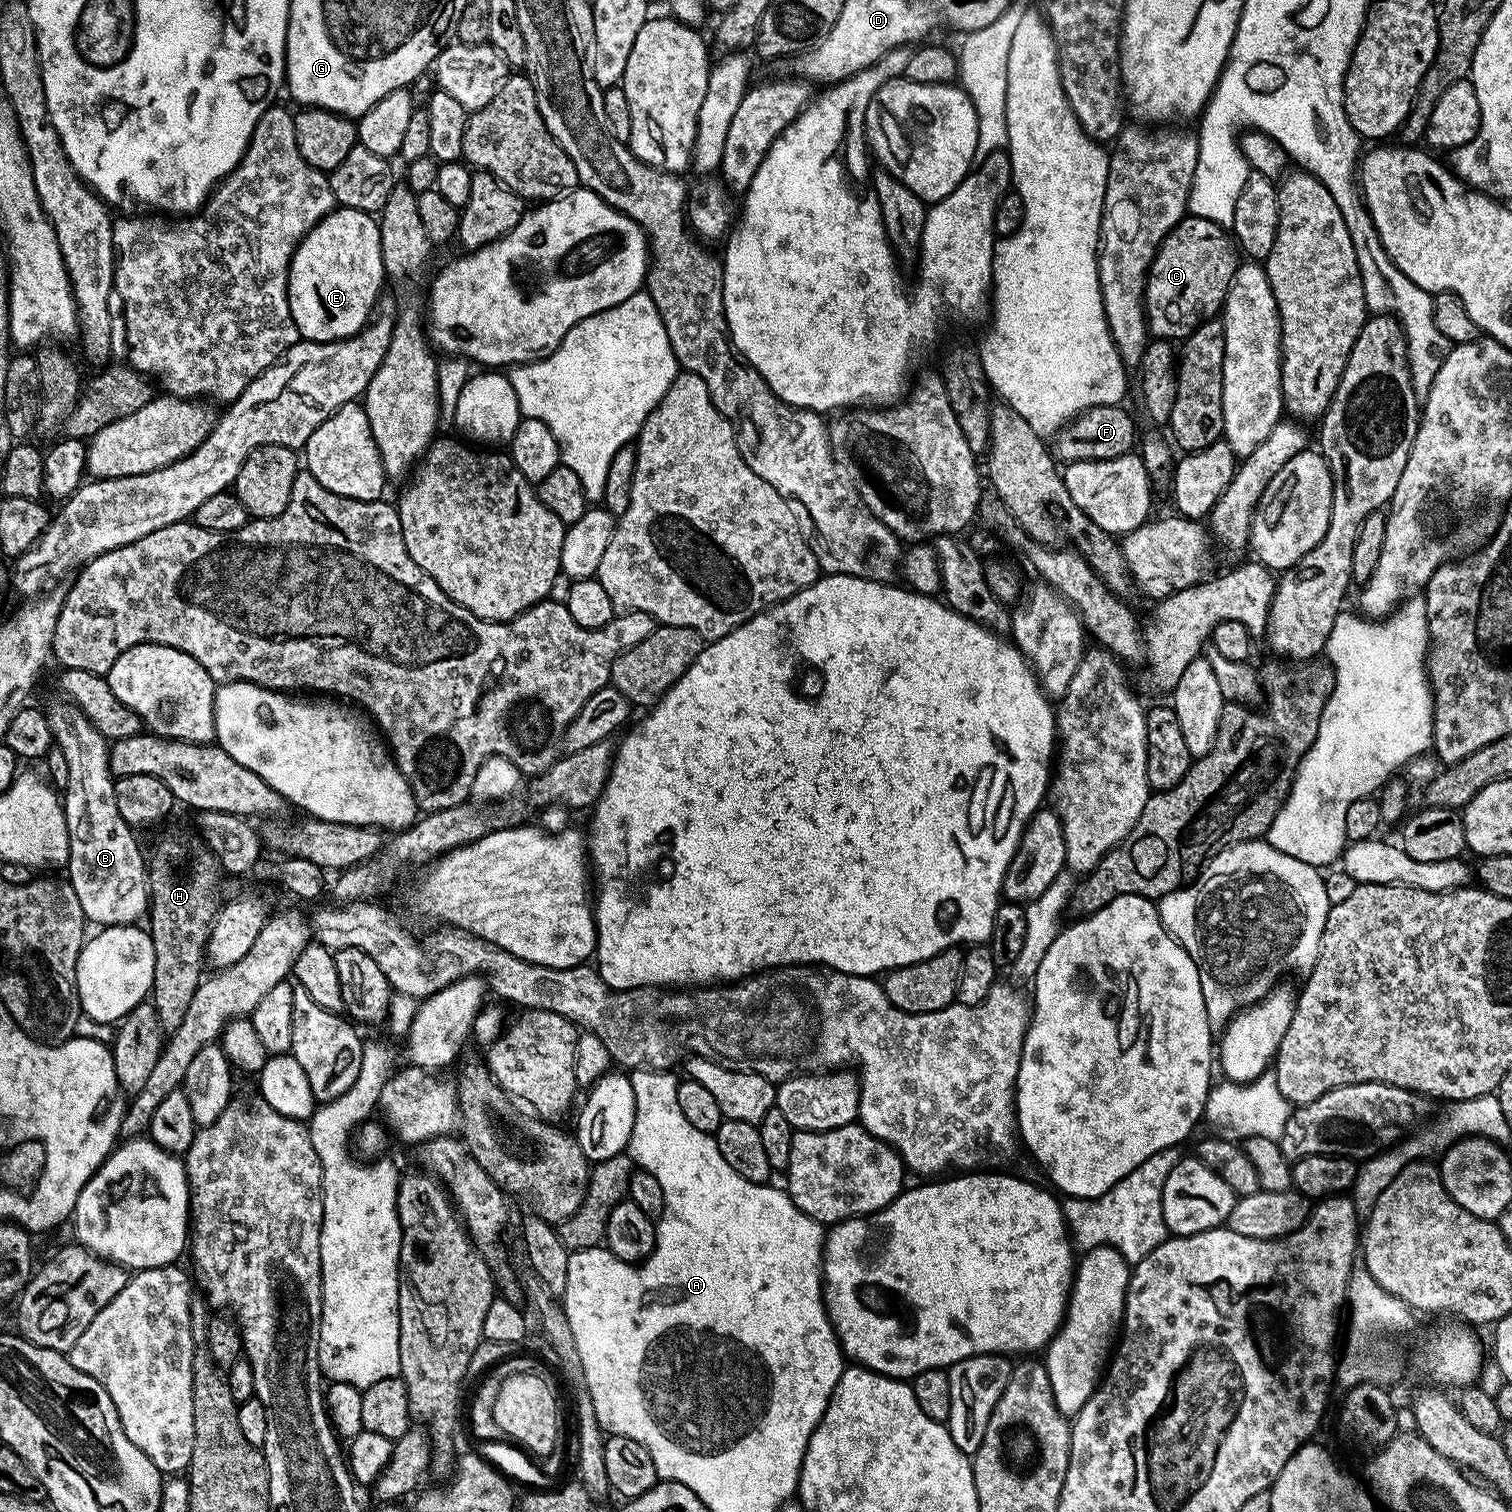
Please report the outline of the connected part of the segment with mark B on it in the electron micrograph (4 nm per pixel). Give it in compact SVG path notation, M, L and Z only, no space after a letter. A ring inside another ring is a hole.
M63 702L64 704L56 704L52 708L52 712L47 713L50 722L50 730L55 747L62 750L62 754L66 757L66 786L62 789L62 801L65 810L66 827L69 831L69 860L66 865L66 879L68 883L74 886L74 894L78 894L78 903L82 905L85 921L96 923L96 926L107 926L109 924L135 924L139 925L149 915L150 897L149 897L149 869L146 867L146 852L140 849L140 844L136 841L137 833L132 825L126 822L126 818L122 818L122 814L118 814L118 798L114 794L114 786L116 780L110 770L110 754L108 749L110 742L96 727L85 718L82 710L71 702Z

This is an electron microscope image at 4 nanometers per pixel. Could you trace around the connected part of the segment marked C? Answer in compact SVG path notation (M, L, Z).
M1188 214L1166 234L1160 243L1160 249L1148 268L1148 281L1144 291L1144 312L1148 315L1148 330L1153 337L1169 342L1182 342L1188 335L1203 324L1213 319L1223 309L1228 287L1238 267L1238 248L1233 237L1221 224L1210 222L1206 218Z

